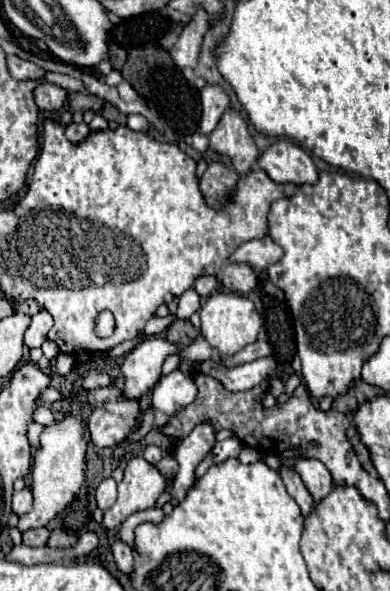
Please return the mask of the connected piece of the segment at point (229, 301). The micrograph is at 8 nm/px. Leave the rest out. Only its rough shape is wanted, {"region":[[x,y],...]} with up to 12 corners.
{"region":[[211,294],[203,336],[223,356],[255,342],[261,316],[249,298]]}

